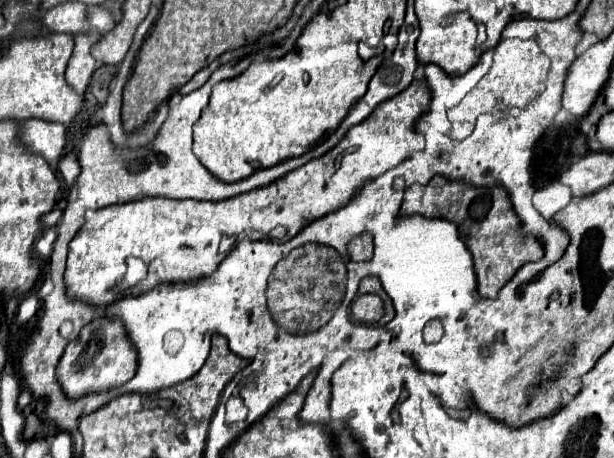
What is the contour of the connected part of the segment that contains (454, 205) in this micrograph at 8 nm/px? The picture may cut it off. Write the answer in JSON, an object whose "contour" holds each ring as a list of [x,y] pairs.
{"contour":[[[434,176],[426,186],[414,184],[404,194],[404,202],[400,208],[400,216],[422,214],[426,218],[444,218],[458,226],[460,238],[472,254],[474,272],[478,282],[480,298],[496,298],[500,288],[514,276],[514,272],[542,258],[542,246],[534,238],[526,238],[520,234],[520,222],[512,214],[510,200],[500,186],[492,188],[474,188],[456,180],[446,180],[442,176]]]}

